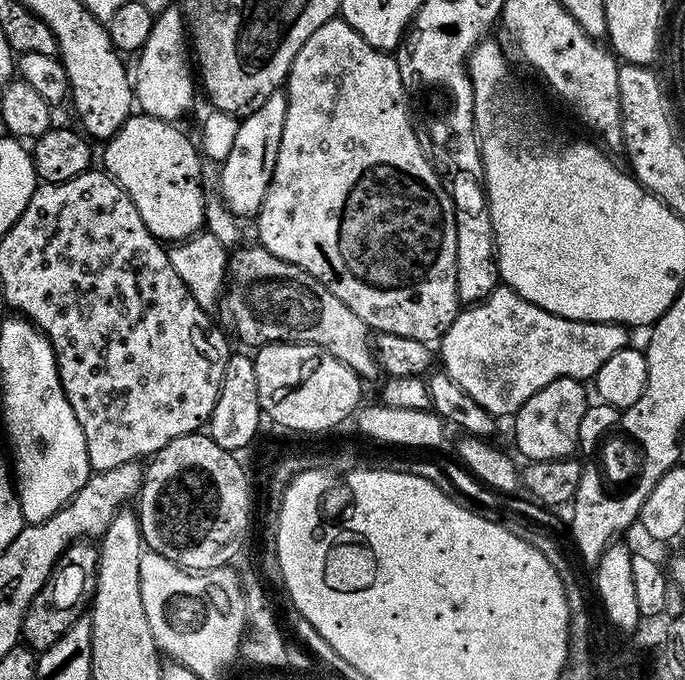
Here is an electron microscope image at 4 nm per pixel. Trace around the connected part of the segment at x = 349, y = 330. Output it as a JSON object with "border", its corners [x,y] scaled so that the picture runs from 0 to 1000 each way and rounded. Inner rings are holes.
{"border":[[[378,359],[349,363],[333,379],[333,413],[330,418],[330,441],[333,435],[333,465],[339,469],[339,482],[349,497],[365,512],[385,506],[450,506],[476,513],[502,537],[517,543],[527,557],[553,554],[553,535],[549,531],[543,507],[543,488],[537,476],[528,474],[523,462],[496,438],[483,432],[457,404],[447,401],[428,387],[413,385],[409,379],[388,369]]]}

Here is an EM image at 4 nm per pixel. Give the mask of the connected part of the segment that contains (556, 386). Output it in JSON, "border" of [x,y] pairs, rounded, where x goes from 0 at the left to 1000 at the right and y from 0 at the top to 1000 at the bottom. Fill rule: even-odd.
{"border":[[[815,556],[803,568],[791,568],[750,609],[753,618],[753,659],[766,671],[766,678],[820,676],[842,663],[844,626],[850,609],[855,609],[861,584],[853,578],[854,566],[844,559]]]}

